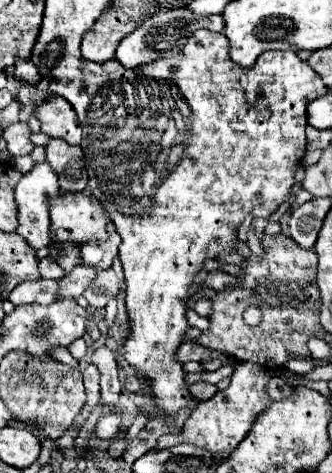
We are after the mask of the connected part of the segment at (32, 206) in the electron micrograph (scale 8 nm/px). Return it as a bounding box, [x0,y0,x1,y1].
[16,163,60,249]

